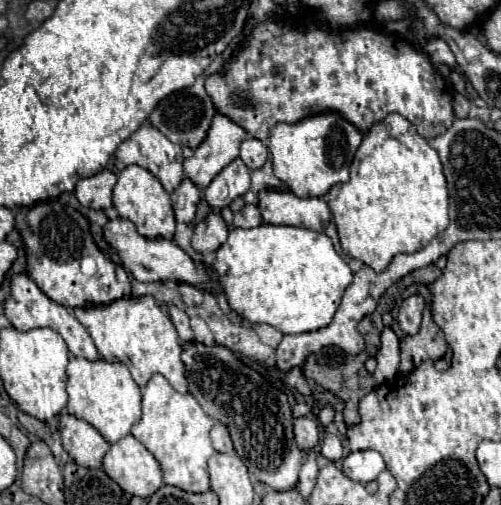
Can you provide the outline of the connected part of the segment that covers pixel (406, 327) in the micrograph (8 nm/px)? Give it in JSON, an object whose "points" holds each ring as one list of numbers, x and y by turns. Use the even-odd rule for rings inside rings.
{"points":[[411,295,399,308,397,322,401,330,407,335,417,334,421,326,423,312,427,307,426,300,420,295]]}

